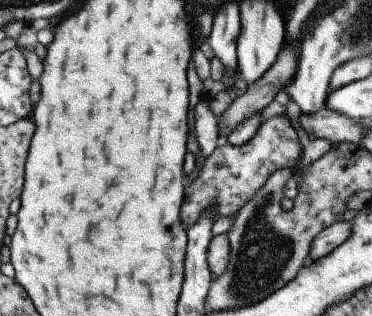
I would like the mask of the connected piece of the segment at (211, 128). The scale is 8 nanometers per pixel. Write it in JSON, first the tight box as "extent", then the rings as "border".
{"extent":[193,95,220,157],"border":[[[206,95],[200,96],[198,102],[194,105],[196,109],[193,115],[195,138],[200,155],[203,157],[209,156],[216,144],[220,143],[217,137],[217,117],[209,111],[209,101],[210,98]]]}

